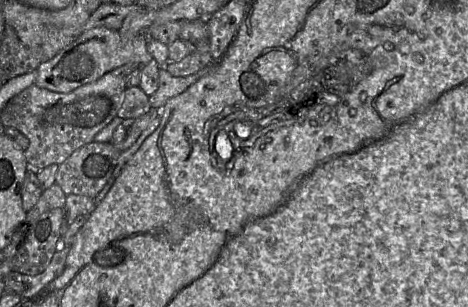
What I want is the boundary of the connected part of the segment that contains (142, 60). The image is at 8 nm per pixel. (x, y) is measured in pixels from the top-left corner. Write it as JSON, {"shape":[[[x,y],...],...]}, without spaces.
{"shape":[[[104,26],[92,28],[83,32],[54,58],[40,64],[35,85],[54,92],[70,93],[127,63],[138,64],[141,68],[154,60],[147,50],[148,41],[146,34],[138,34],[133,39],[122,39],[117,30]]]}

